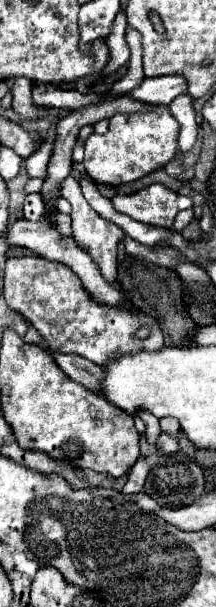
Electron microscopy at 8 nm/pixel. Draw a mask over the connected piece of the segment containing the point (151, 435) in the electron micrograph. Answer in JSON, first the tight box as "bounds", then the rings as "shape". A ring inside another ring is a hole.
{"bounds":[140,412,162,444],"shape":[[[142,412],[142,416],[140,416],[140,418],[142,418],[142,420],[144,420],[144,424],[146,424],[146,440],[148,440],[150,444],[156,444],[158,436],[162,434],[158,418],[156,418],[156,416],[152,416],[152,414],[146,414],[146,412]]]}

